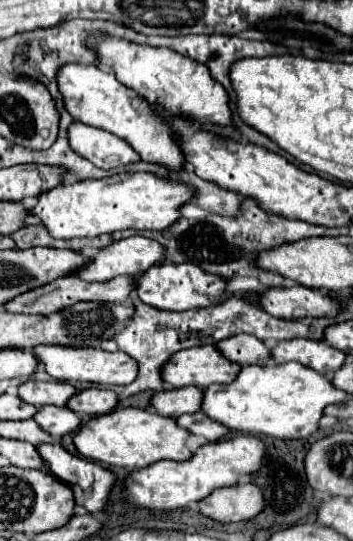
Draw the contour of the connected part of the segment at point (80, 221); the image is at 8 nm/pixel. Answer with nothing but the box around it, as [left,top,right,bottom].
[31,173,191,239]

